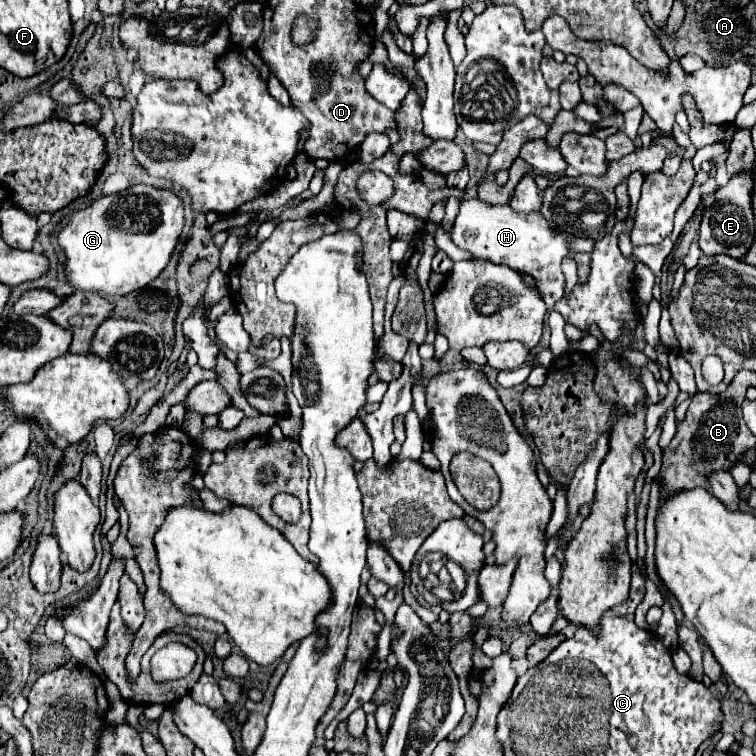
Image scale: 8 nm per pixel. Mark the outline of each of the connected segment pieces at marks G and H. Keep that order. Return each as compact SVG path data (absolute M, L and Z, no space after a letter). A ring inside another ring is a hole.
M133 185L121 193L101 197L77 211L57 235L57 243L65 253L65 279L79 291L103 291L105 297L141 289L169 263L181 227L183 203L173 191Z
M475 197L461 203L457 219L451 227L451 239L459 249L469 251L473 257L489 259L493 263L505 263L515 271L525 271L535 277L537 289L543 295L543 301L549 311L551 351L555 357L559 357L569 349L569 339L563 333L565 319L559 311L555 311L555 303L561 301L565 289L561 259L571 251L567 247L565 237L553 235L551 227L555 227L555 223L547 221L541 213L515 213L509 205L489 205Z

